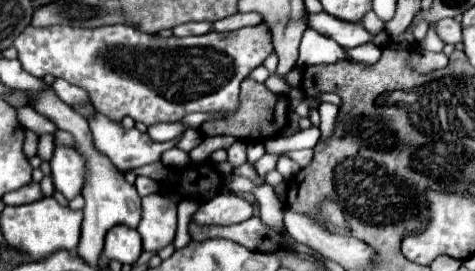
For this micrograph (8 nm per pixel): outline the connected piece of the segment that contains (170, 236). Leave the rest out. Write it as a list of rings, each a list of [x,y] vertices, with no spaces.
[[[164,194],[142,198],[142,222],[138,232],[146,252],[158,254],[164,246],[172,244],[176,234],[176,204]]]

